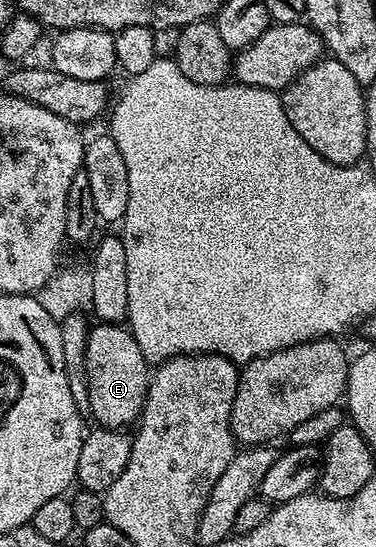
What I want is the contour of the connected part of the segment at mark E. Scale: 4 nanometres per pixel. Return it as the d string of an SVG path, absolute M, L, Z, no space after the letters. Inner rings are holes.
M99 323L96 326L87 335L85 400L102 428L122 430L140 420L143 404L147 401L149 363L141 347L137 347L137 339L130 328L119 323Z

